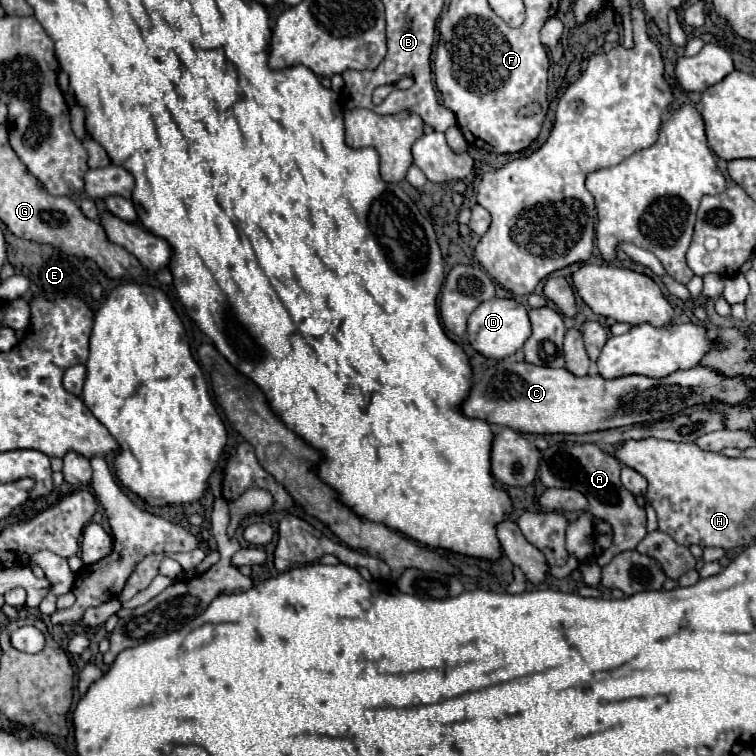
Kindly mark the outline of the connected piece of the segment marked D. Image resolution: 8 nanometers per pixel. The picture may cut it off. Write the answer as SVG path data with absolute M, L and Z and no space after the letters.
M494 298L494 300L482 302L468 320L468 340L472 348L486 358L502 360L502 358L512 356L524 346L530 334L532 334L532 328L530 328L528 312L514 298Z

